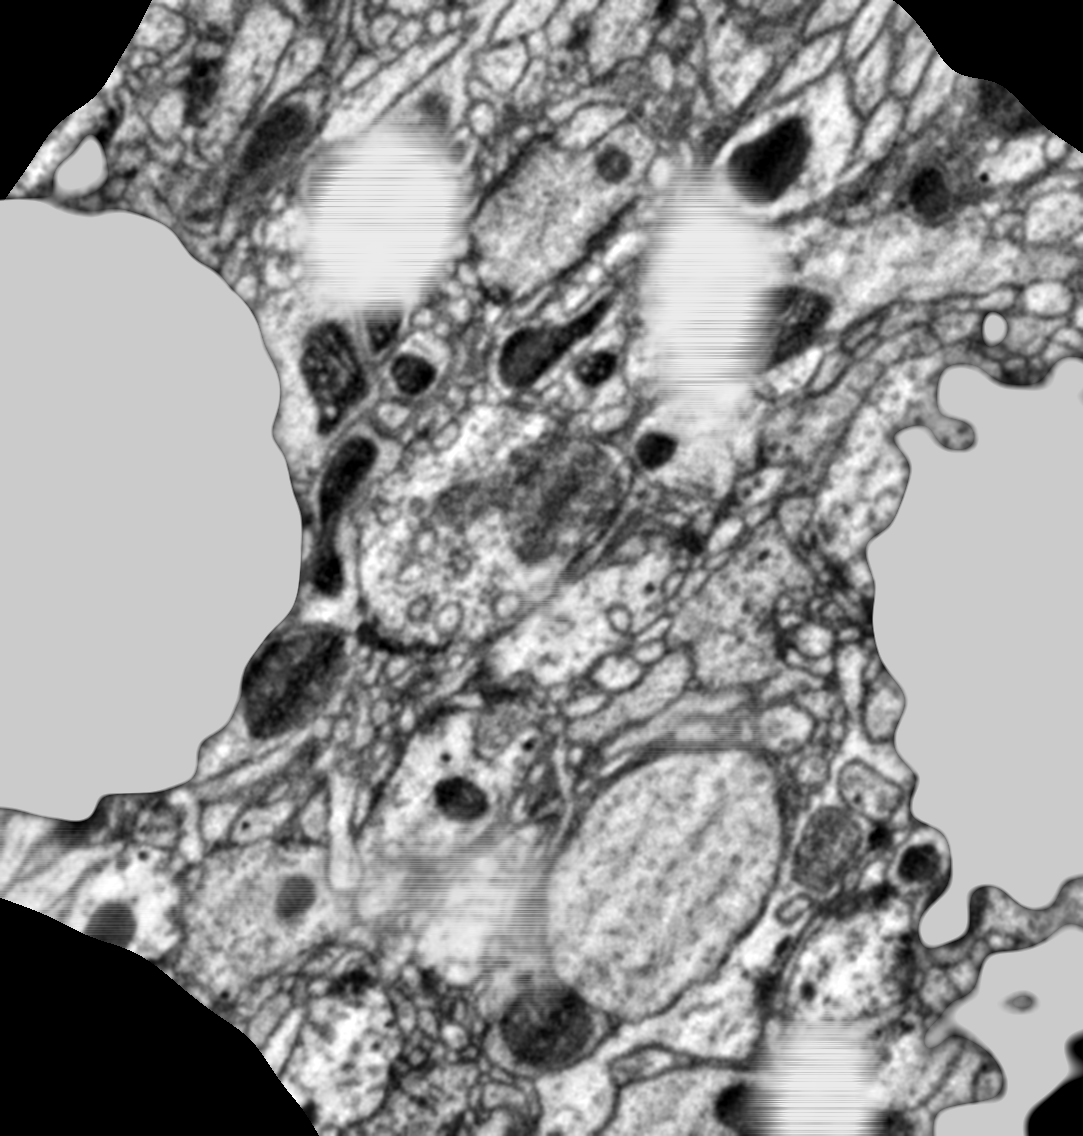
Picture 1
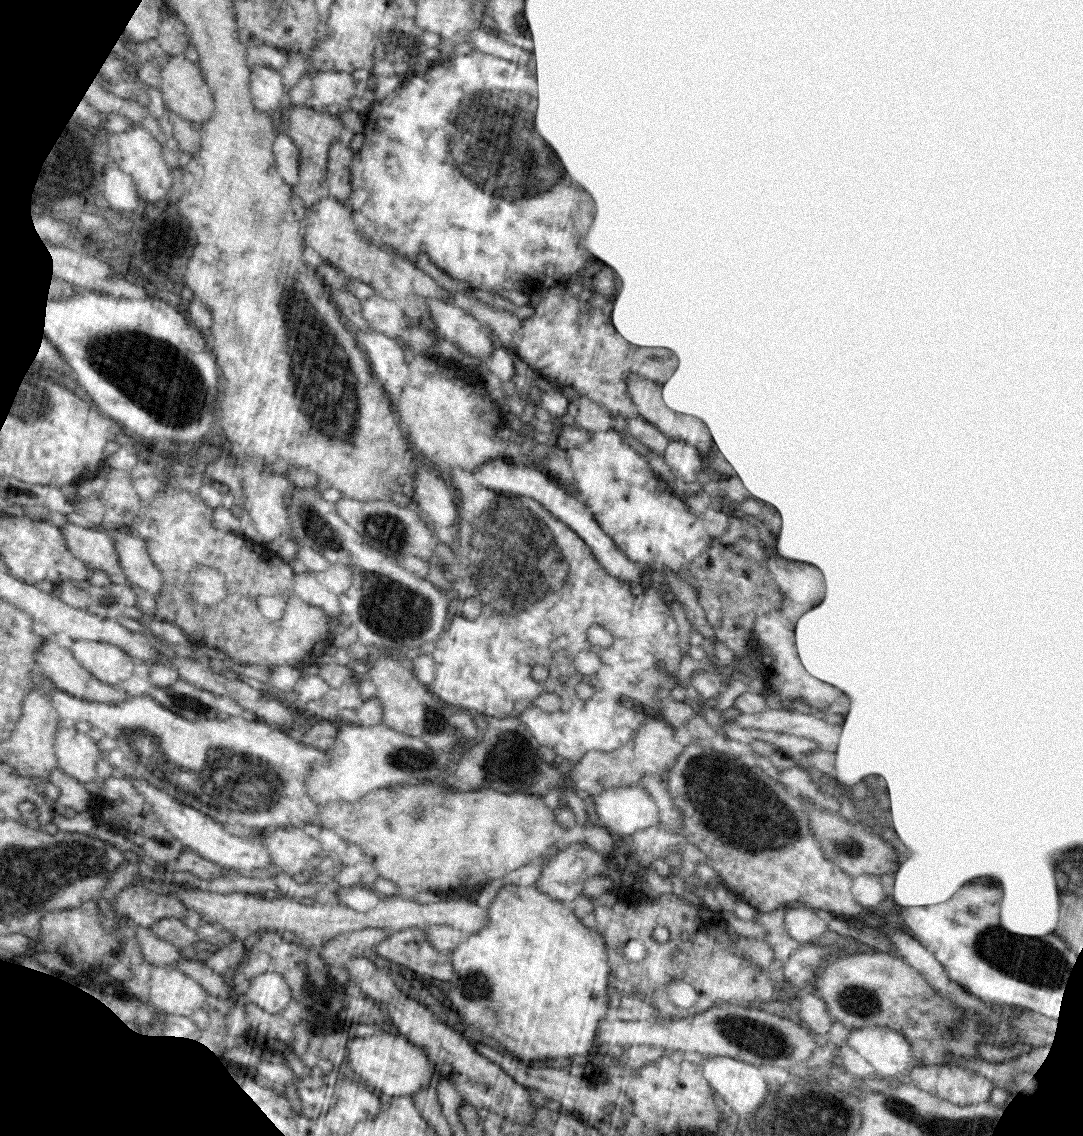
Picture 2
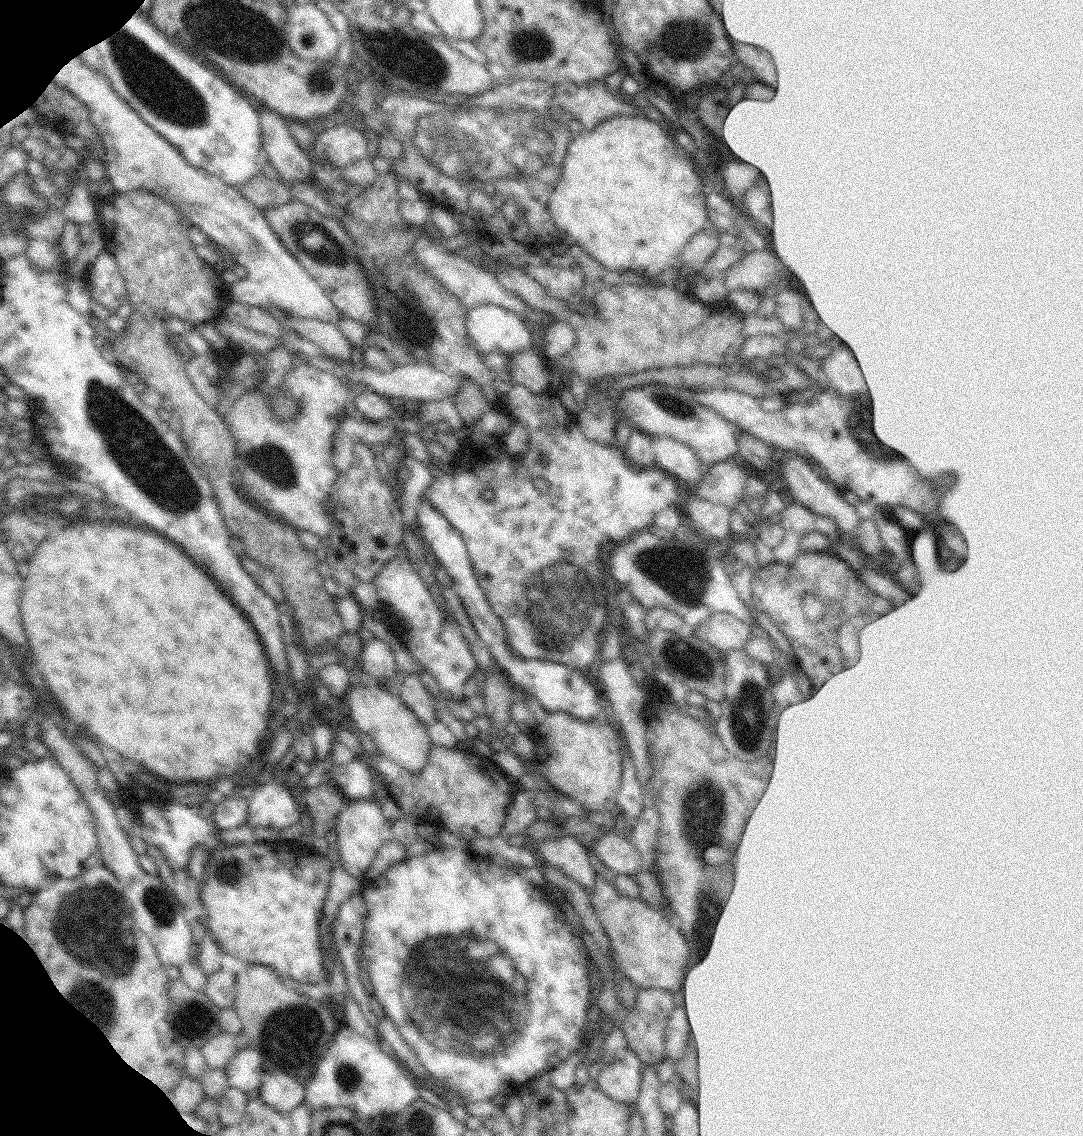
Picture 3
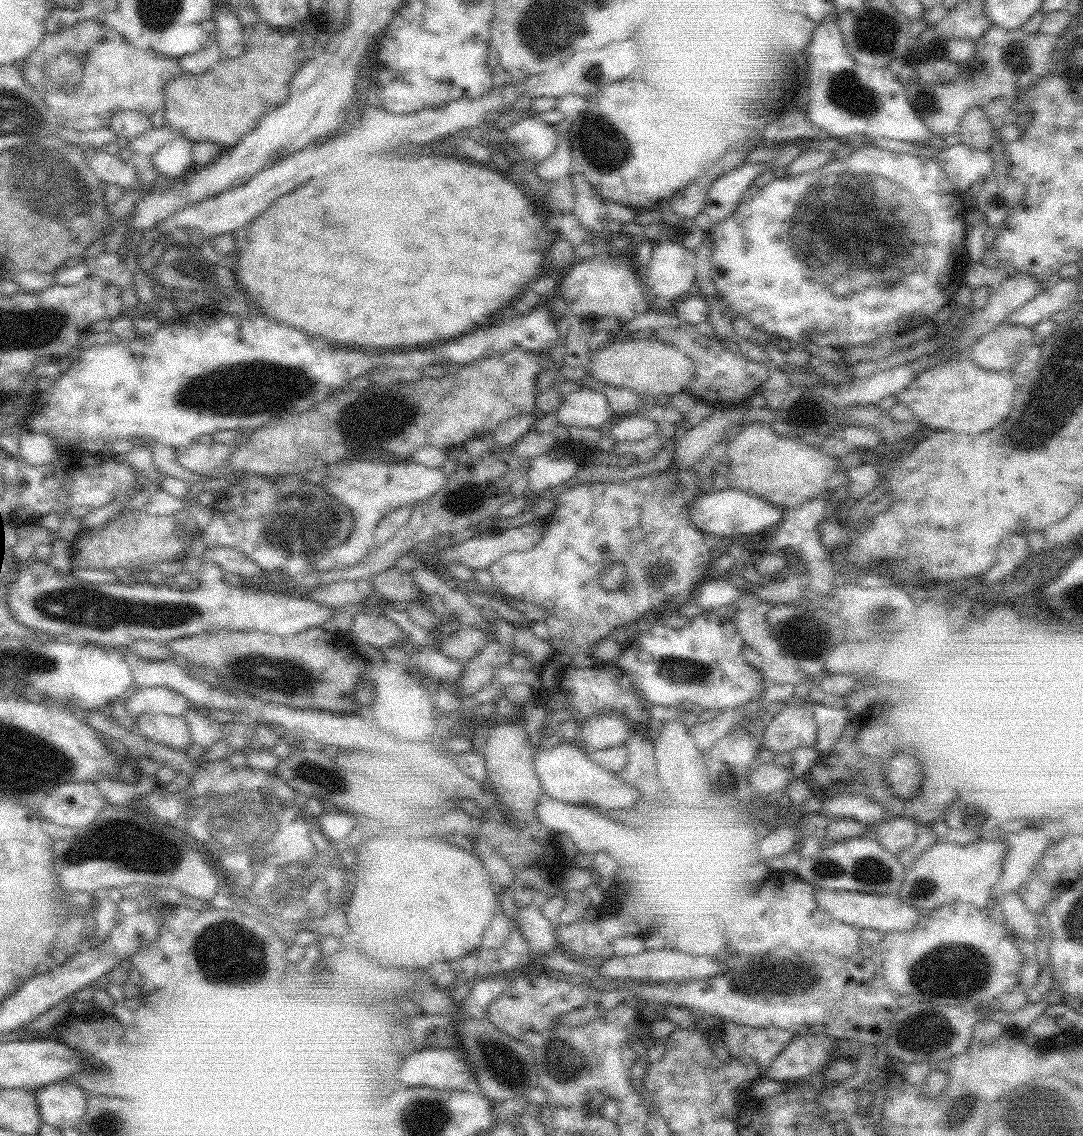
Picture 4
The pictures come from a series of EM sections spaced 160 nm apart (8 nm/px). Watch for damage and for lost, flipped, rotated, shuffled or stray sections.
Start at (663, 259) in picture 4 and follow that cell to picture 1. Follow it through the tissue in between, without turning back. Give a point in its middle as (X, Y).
(811, 639)

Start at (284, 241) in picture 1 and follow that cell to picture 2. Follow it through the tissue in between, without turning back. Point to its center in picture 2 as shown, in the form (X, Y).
(290, 851)

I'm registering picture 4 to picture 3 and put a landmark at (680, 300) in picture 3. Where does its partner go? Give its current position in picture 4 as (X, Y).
(522, 879)

